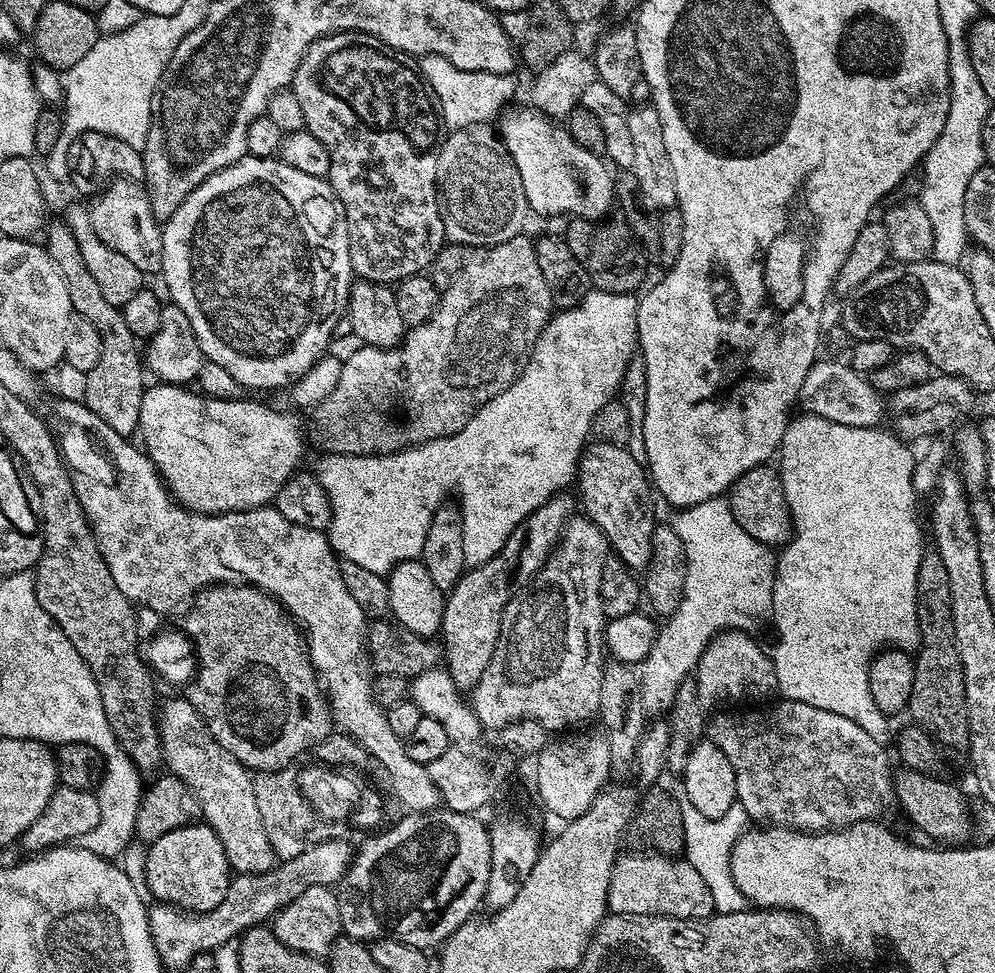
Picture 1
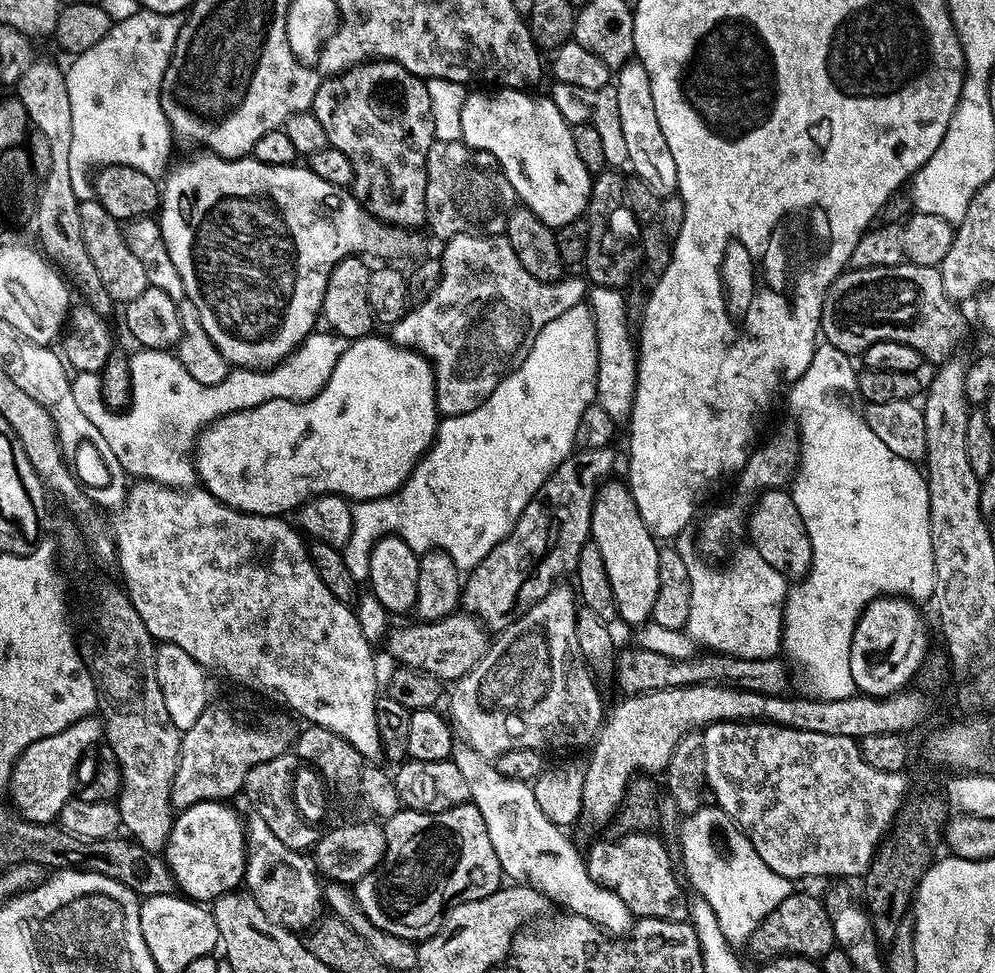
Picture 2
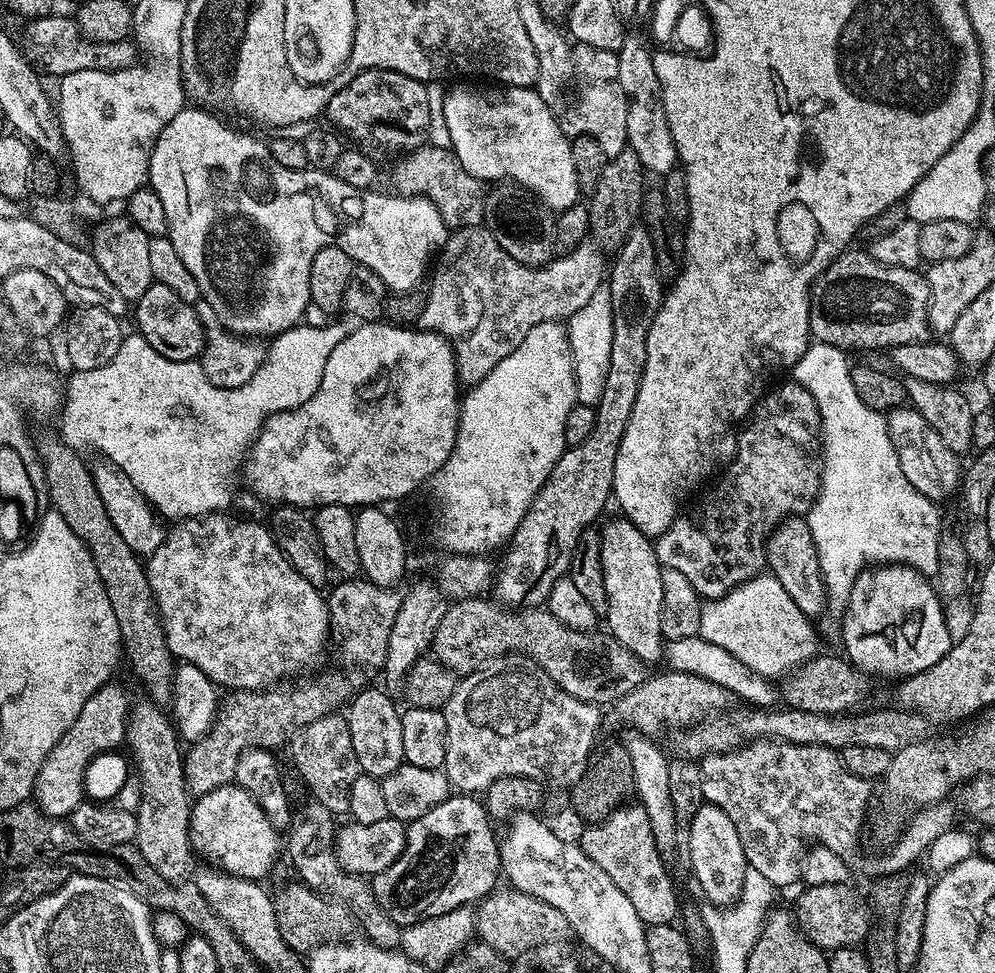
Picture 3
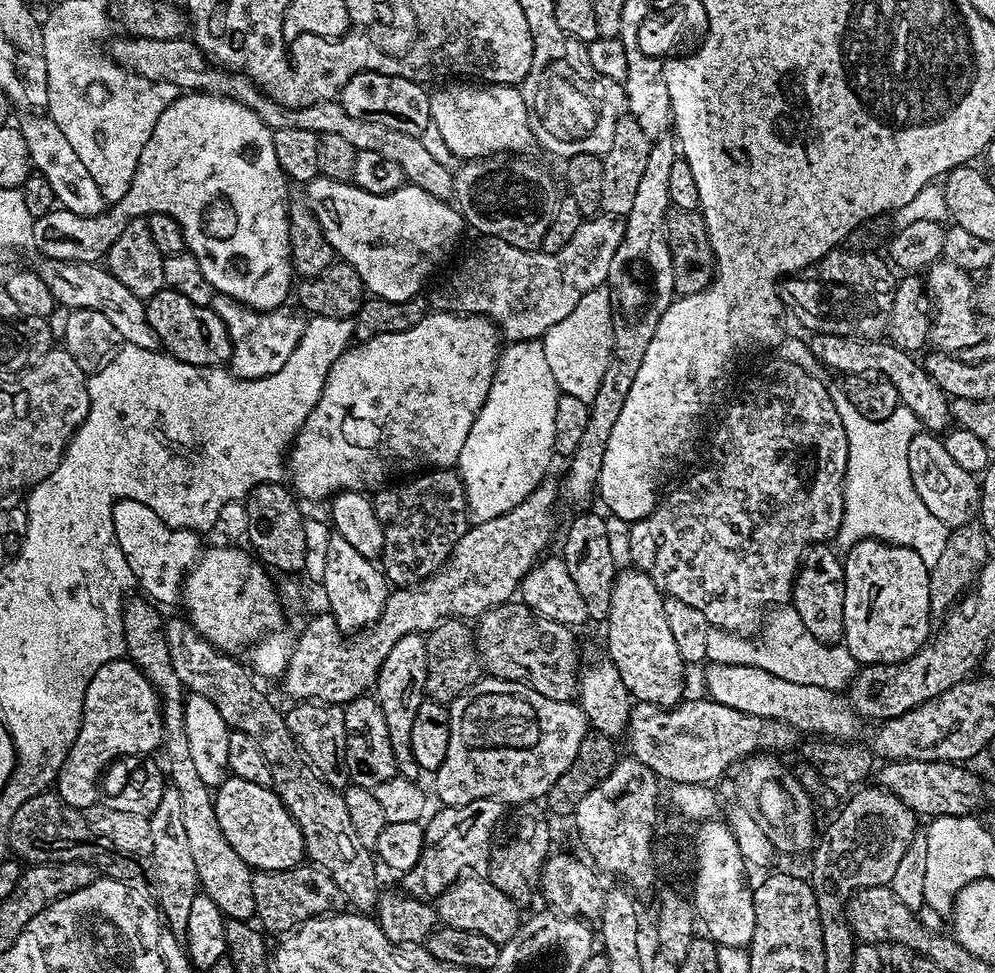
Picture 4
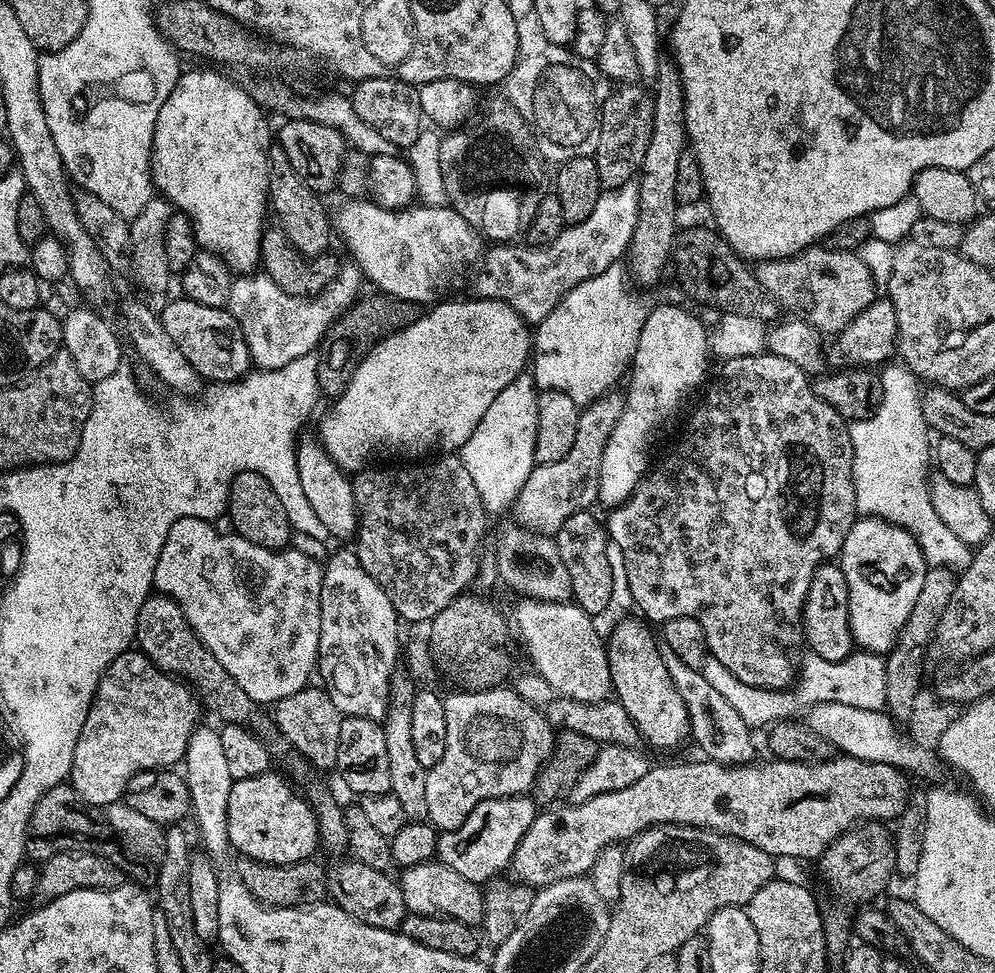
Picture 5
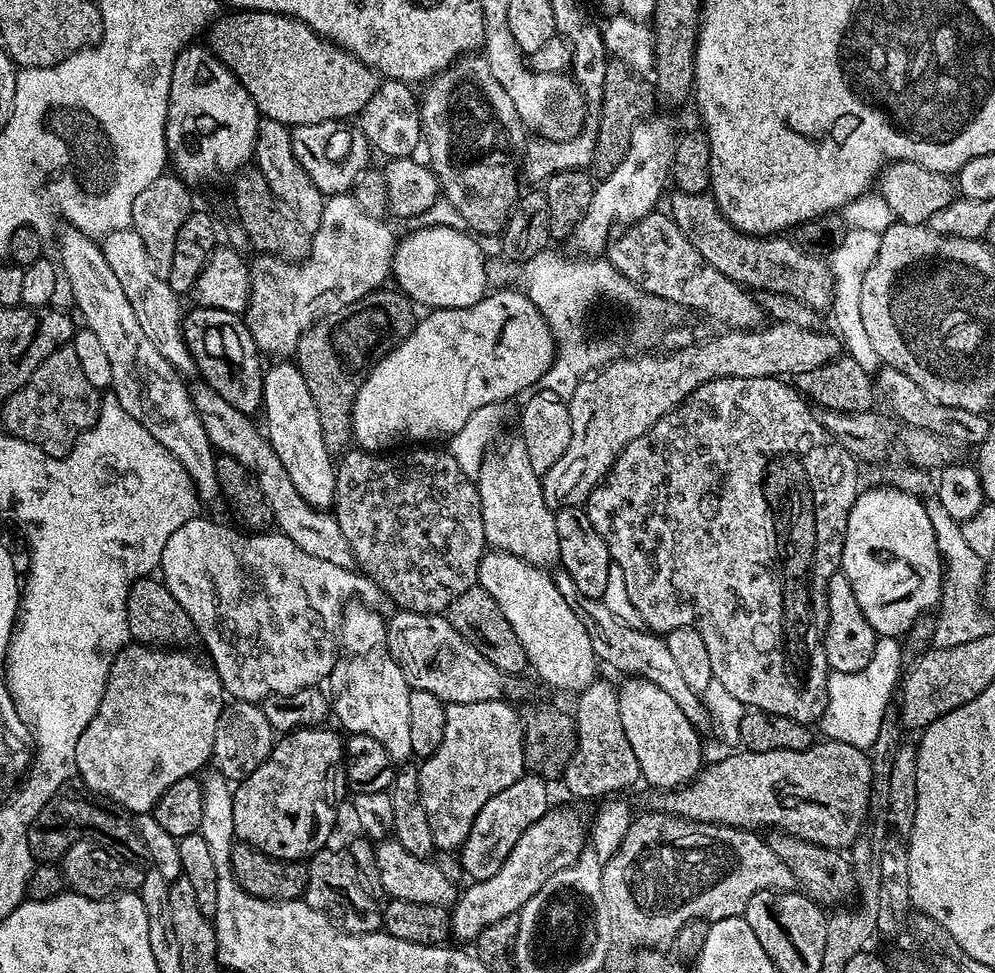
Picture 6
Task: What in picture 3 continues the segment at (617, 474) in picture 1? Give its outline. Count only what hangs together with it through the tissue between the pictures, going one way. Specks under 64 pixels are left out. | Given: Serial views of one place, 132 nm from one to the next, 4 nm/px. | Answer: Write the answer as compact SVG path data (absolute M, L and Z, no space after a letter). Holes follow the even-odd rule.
M617 518L600 532L602 574L608 599L607 631L630 654L651 666L664 655L666 641L662 634L662 574L653 541L629 520Z

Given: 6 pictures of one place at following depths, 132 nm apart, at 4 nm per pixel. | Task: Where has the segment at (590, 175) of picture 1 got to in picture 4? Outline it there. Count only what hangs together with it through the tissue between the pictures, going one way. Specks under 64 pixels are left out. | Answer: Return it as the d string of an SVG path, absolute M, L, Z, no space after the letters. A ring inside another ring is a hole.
M448 82L445 88L440 88L437 92L433 91L430 95L430 114L432 115L432 124L438 126L438 130L442 134L442 142L446 142L446 146L450 146L453 157L459 158L461 161L474 160L491 156L493 154L528 154L532 148L532 132L534 136L534 121L529 113L526 102L522 98L519 87L510 84L484 84L481 86L476 82Z

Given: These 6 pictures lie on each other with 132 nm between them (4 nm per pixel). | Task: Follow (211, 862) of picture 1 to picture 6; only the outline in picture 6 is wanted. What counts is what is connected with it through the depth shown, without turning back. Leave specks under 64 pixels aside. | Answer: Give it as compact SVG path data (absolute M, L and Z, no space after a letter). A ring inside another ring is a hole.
M328 726L298 728L287 733L273 747L266 762L262 762L254 774L239 781L235 789L232 801L236 840L283 860L303 861L320 851L331 841L328 839L336 824L336 776L338 780L343 755L344 740L336 737Z

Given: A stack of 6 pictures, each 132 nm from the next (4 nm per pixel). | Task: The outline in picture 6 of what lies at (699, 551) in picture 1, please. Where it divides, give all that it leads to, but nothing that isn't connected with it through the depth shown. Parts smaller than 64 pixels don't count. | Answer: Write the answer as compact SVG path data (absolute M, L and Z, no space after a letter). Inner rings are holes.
M882 636L877 639L876 649L866 662L866 666L857 672L832 672L828 677L828 704L824 708L824 714L818 721L818 727L825 732L829 741L837 744L849 744L861 750L871 750L875 746L878 738L883 718L890 712L888 703L893 703L894 693L897 691L899 680L902 676L900 672L900 643L895 636Z

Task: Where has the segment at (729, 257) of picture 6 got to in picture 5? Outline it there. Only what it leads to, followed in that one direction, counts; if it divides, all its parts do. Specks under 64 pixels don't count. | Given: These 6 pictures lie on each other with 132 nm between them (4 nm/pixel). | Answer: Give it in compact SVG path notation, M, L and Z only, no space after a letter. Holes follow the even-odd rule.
M825 246L806 248L795 256L787 256L781 260L761 260L754 268L756 280L781 309L784 308L797 320L806 320L814 325L820 333L839 334L859 312L866 310L878 296L872 285L874 273L863 263L855 251L837 252Z

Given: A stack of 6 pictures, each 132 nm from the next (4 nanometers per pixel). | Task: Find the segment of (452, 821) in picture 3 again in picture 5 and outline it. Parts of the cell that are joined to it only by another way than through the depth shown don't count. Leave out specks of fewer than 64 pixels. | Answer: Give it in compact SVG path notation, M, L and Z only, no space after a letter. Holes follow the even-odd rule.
M528 794L522 796L501 796L498 800L483 800L478 806L474 806L474 810L470 810L470 814L466 818L466 822L462 822L462 826L458 826L453 832L439 833L436 848L436 856L439 863L458 870L458 874L462 874L462 878L472 880L478 885L496 880L502 873L500 871L503 868L504 870L507 869L511 865L512 856L515 854L519 843L522 842L523 836L530 830L537 813L537 801Z

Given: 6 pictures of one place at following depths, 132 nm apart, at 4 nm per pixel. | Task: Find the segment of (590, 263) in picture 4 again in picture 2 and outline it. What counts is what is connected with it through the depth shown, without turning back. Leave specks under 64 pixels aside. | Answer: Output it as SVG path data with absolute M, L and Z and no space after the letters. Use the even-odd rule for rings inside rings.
M458 234L443 245L444 253L438 257L440 281L438 290L430 294L426 302L409 307L408 313L391 325L390 339L393 344L413 348L430 361L436 370L436 405L441 417L466 414L477 408L513 372L529 350L534 338L540 336L546 322L554 322L558 314L566 314L574 306L585 303L586 280L583 275L565 275L554 282L542 282L518 262L514 246L510 246L507 235L475 236Z

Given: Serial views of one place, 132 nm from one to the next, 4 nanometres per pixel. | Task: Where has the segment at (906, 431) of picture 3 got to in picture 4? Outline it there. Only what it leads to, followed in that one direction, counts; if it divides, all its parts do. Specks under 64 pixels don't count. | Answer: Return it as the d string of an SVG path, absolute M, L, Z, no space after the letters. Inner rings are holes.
M927 430L917 431L910 442L908 451L910 462L910 478L914 482L914 490L918 490L918 498L926 502L926 510L934 514L949 529L956 529L973 519L974 509L978 504L978 480L971 472L967 472L950 458L943 439Z

